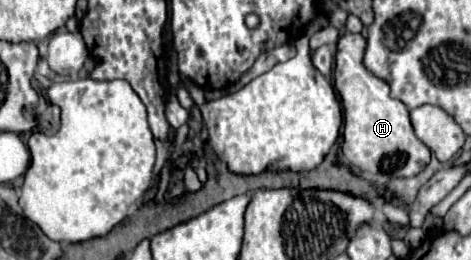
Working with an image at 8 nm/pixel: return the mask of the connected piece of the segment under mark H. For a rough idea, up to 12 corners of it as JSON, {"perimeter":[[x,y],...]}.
{"perimeter":[[341,34],[333,78],[343,154],[381,180],[417,176],[431,150],[407,106]]}

